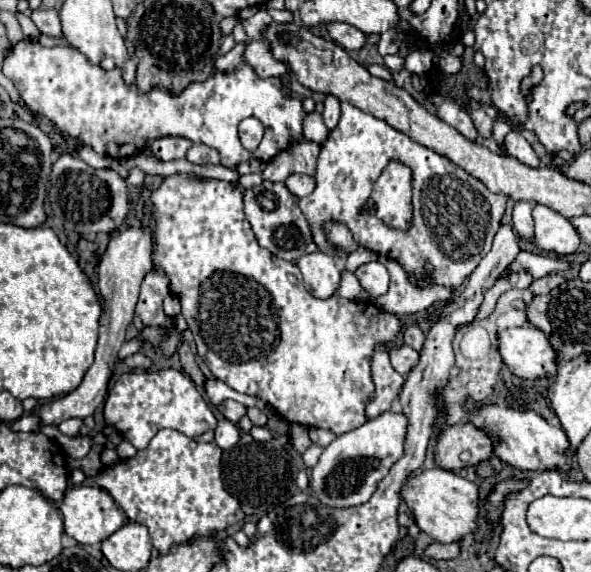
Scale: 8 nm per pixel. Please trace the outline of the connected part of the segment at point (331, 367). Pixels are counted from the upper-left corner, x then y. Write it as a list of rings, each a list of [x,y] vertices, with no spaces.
[[[174,173],[174,175],[166,177],[160,183],[160,187],[152,189],[150,203],[154,207],[152,209],[152,217],[154,217],[154,251],[152,251],[154,269],[162,271],[168,277],[170,291],[182,303],[182,315],[184,315],[184,319],[186,319],[186,323],[188,323],[188,327],[190,327],[190,331],[194,335],[198,355],[206,361],[212,375],[218,377],[220,381],[224,381],[228,387],[232,387],[238,393],[246,393],[250,397],[258,397],[258,399],[266,401],[288,423],[300,423],[304,427],[330,429],[336,435],[342,435],[342,433],[348,433],[348,431],[360,427],[364,423],[364,405],[374,393],[374,383],[372,383],[372,377],[370,377],[372,353],[376,349],[376,343],[386,345],[390,341],[396,341],[396,337],[400,333],[400,319],[396,315],[392,315],[392,313],[380,311],[374,303],[348,301],[348,299],[342,299],[338,295],[332,295],[330,299],[324,299],[324,301],[312,297],[306,291],[304,283],[302,283],[300,269],[298,269],[296,263],[284,261],[284,259],[272,255],[268,249],[262,249],[258,245],[258,241],[256,241],[256,237],[252,233],[252,227],[246,221],[246,215],[242,211],[242,189],[238,185],[234,185],[234,183],[216,181],[216,179],[208,179],[208,177],[194,175],[194,173]]]

